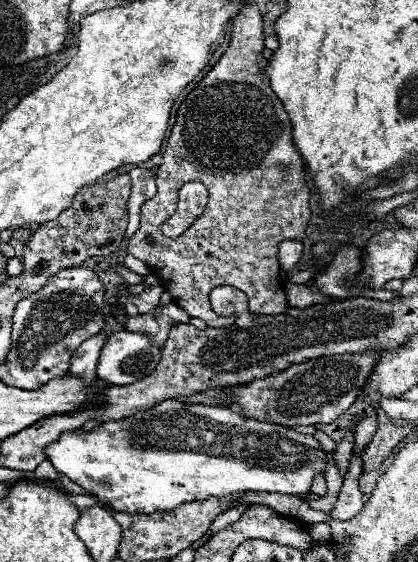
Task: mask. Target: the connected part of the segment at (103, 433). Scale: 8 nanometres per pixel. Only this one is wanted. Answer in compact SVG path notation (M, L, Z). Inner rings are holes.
M174 398L160 402L160 406L152 410L132 414L132 418L104 422L90 432L66 432L46 448L46 458L50 458L60 474L66 474L86 492L106 500L118 512L128 514L170 512L184 502L206 500L210 496L224 498L246 490L302 496L310 492L314 478L326 472L326 452L312 434L244 418L230 408L184 404Z

